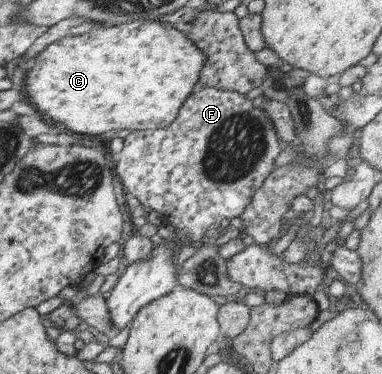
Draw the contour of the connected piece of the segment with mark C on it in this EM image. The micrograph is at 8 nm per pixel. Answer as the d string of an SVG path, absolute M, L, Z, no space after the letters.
M136 19L119 25L96 26L81 35L65 36L47 44L24 67L20 87L25 101L50 123L62 124L75 137L105 139L108 132L163 129L170 124L184 99L196 90L204 59L203 52L172 25Z

